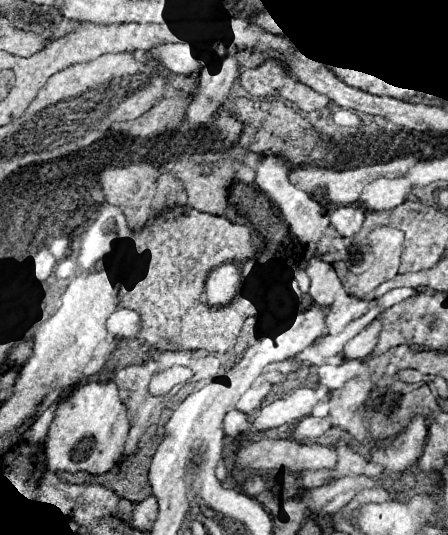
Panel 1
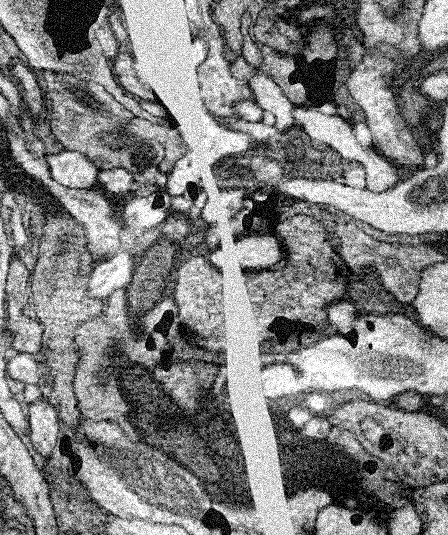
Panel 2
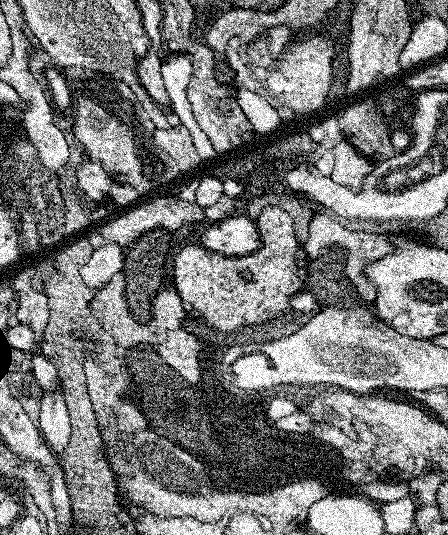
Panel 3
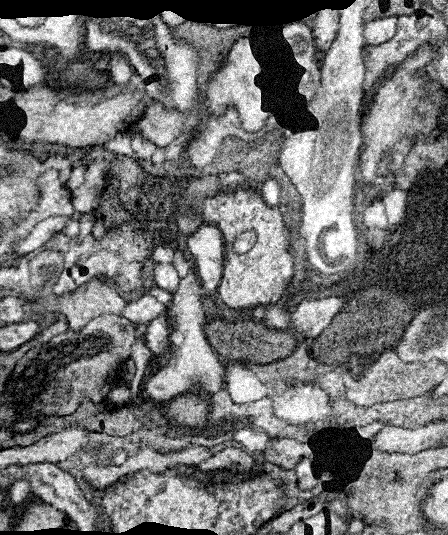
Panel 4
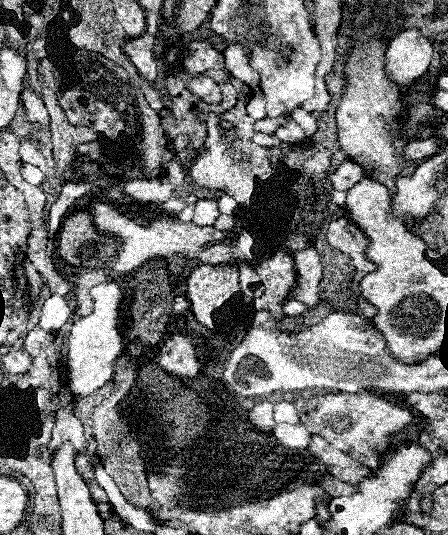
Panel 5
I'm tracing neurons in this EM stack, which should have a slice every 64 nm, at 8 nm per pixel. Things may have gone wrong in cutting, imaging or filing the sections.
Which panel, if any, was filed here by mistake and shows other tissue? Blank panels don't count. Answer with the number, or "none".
none

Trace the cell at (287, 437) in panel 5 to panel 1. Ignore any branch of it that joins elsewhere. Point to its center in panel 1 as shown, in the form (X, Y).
(42, 264)

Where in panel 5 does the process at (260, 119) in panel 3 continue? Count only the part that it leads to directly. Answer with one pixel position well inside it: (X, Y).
(237, 58)

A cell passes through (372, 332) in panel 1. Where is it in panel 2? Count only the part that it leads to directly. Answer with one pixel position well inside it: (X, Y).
(251, 112)

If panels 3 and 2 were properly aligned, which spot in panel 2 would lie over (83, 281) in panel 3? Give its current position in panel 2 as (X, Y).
(78, 306)

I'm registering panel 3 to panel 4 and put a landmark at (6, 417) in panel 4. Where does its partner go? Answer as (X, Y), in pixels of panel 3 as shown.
(66, 69)

